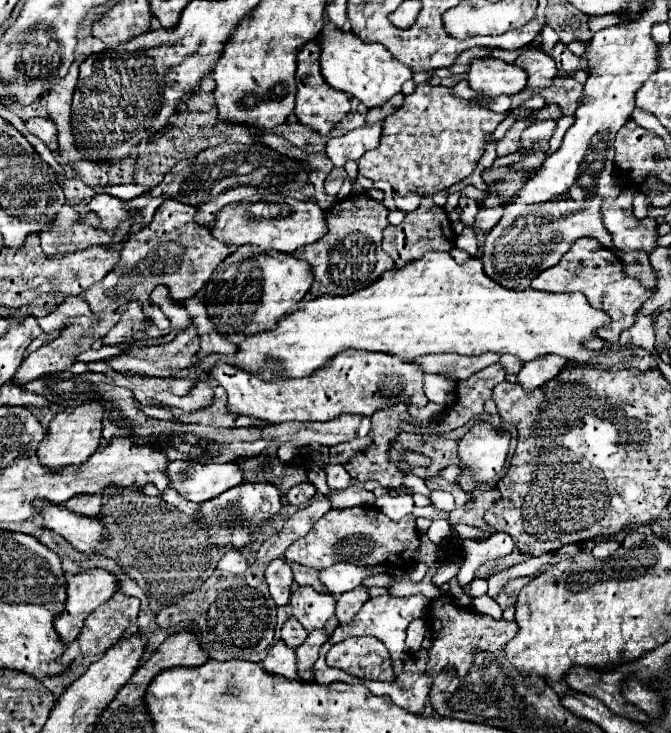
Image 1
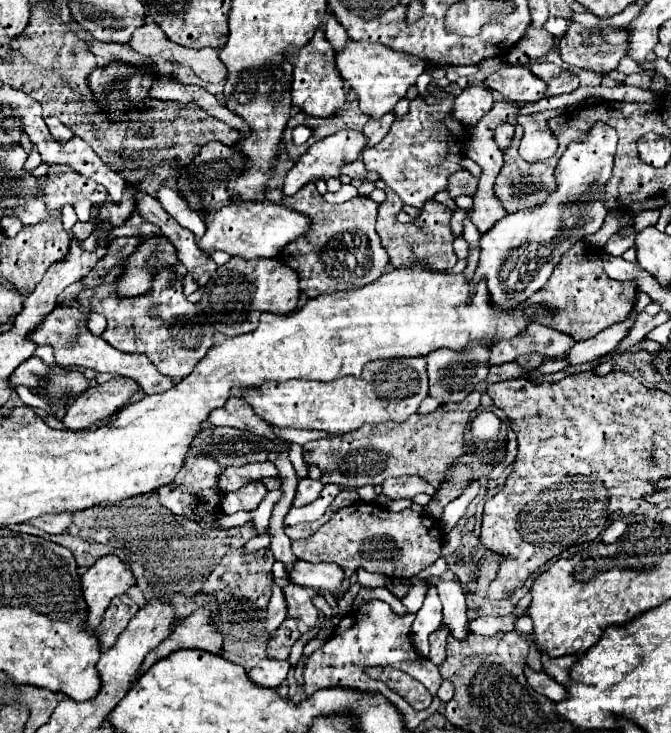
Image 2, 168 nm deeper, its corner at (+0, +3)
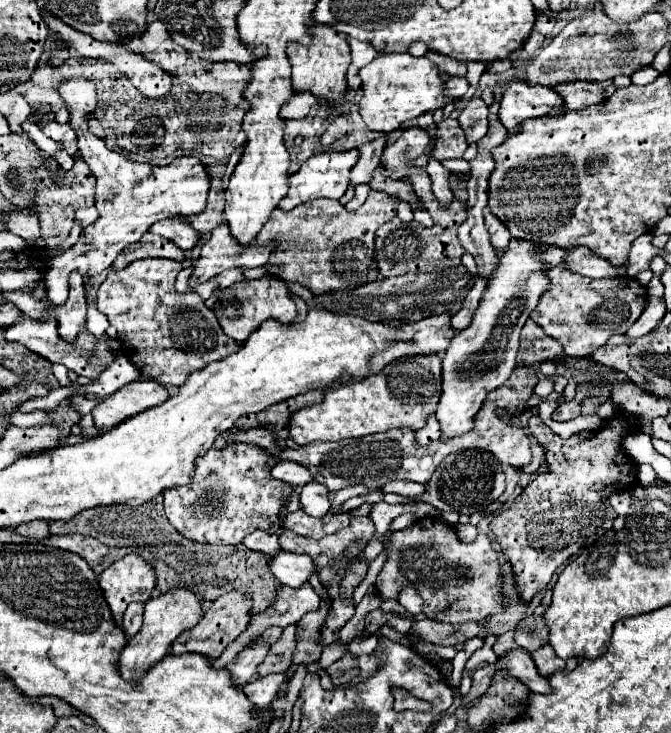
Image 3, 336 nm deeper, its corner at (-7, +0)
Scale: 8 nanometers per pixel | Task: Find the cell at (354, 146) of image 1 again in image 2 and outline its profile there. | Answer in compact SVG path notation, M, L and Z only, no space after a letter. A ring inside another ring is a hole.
M340 130L316 144L312 144L296 162L294 168L288 172L286 180L284 180L284 194L286 196L294 196L300 188L304 188L306 184L316 184L318 180L330 180L330 178L338 178L340 176L340 168L344 164L350 164L354 160L358 160L362 148L366 146L368 138L362 136L362 132L354 132L354 130Z

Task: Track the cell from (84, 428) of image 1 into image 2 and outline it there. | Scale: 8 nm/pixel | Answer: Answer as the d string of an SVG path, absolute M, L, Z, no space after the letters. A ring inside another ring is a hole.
M120 376L112 378L106 384L92 386L70 404L62 422L70 430L87 429L94 422L108 420L138 390L140 386L132 378Z

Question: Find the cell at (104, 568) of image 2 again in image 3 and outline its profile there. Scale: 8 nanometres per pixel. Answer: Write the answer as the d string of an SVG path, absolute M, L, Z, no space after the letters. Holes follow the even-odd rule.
M131 553L109 565L99 575L99 585L111 609L113 621L119 625L129 603L145 603L151 599L151 591L155 587L155 573L151 565L147 565L141 557Z

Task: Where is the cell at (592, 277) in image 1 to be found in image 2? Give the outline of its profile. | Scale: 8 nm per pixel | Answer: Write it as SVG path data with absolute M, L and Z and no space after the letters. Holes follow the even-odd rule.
M576 242L556 264L550 280L546 282L544 290L532 294L532 298L526 302L526 314L532 318L538 318L540 324L554 328L562 334L570 334L572 338L576 338L574 342L580 340L588 340L592 336L596 336L600 330L622 322L624 318L628 318L628 314L634 308L636 302L636 286L634 282L620 282L620 280L612 280L604 274L602 266L600 266L600 256L594 254L596 250L584 246L582 242ZM534 308L550 308L554 312L550 312L548 316L536 316Z

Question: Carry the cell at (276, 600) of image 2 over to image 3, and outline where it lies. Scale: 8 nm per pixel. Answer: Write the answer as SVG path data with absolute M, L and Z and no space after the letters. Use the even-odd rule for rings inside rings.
M259 637L257 641L253 641L245 649L241 649L237 653L237 657L227 665L227 669L231 671L233 681L237 685L243 685L243 683L251 681L253 675L257 673L257 665L265 659L267 651L269 651L269 643L263 637Z

